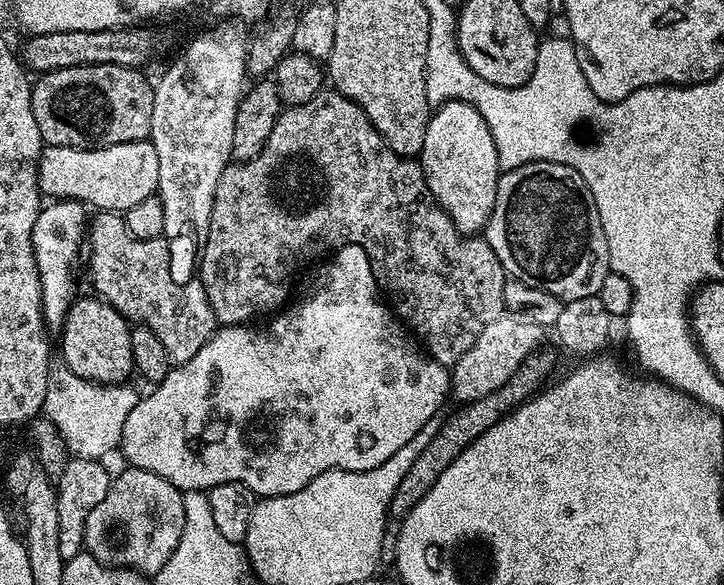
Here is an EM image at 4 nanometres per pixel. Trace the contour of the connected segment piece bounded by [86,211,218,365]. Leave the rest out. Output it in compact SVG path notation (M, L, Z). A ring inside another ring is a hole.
M97 211L95 215L96 217L94 217L93 220L91 217L90 223L86 228L86 264L88 260L88 272L92 275L93 286L96 287L96 289L94 289L95 295L99 297L99 299L105 300L105 302L110 306L117 308L118 311L123 314L125 320L129 322L139 322L143 327L154 330L154 334L158 334L158 338L162 342L162 346L166 346L166 354L173 365L190 362L190 358L194 358L194 354L198 354L198 350L202 350L202 346L208 341L209 337L212 336L212 333L218 324L217 318L212 312L211 306L208 304L206 290L200 284L199 279L192 278L192 280L186 281L185 284L179 284L179 282L172 277L172 264L174 265L174 257L170 254L170 250L168 249L167 239L161 237L150 237L148 240L140 240L131 233L123 215L115 212L101 211Z

